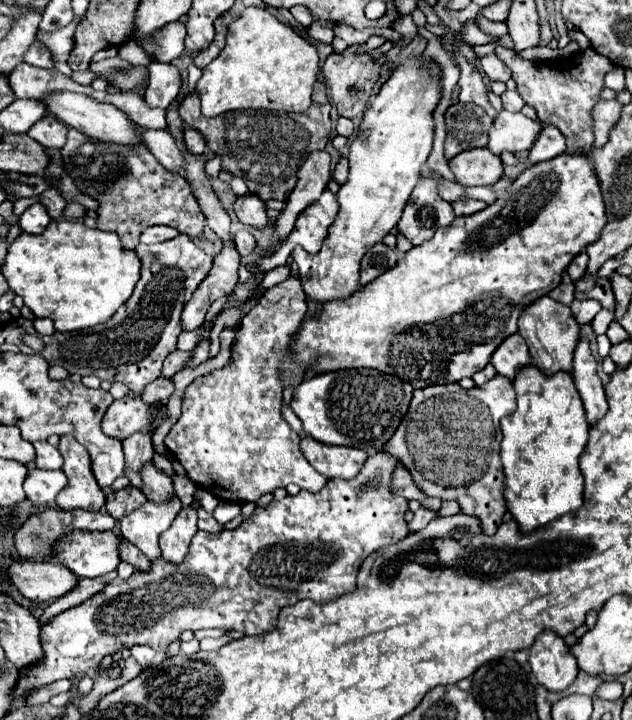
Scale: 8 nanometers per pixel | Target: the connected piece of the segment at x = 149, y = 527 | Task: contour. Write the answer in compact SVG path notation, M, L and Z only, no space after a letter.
M172 496L172 500L164 504L154 504L148 500L144 508L134 510L126 518L122 518L118 530L126 540L138 546L150 560L154 560L160 554L158 538L172 524L176 514L178 514L176 496Z

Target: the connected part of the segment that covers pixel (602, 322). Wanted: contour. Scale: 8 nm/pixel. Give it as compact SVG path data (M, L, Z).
M602 308L591 322L592 328L596 335L605 334L610 323L614 320L614 313Z

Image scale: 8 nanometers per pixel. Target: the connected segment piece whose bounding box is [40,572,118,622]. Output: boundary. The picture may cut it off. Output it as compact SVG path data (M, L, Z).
M108 572L108 574L104 574L104 576L98 576L98 578L80 578L78 586L76 586L72 592L60 596L58 600L54 600L54 602L46 608L46 612L42 614L40 622L46 622L46 620L54 618L56 614L60 614L60 612L64 612L64 610L68 610L68 608L82 604L82 602L88 600L90 596L98 594L98 592L100 592L110 580L114 580L116 576L118 576L116 572Z

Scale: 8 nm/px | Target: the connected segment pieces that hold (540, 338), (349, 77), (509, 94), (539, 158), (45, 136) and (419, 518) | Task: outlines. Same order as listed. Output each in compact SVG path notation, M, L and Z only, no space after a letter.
M544 296L536 300L536 304L530 304L528 312L536 320L536 334L534 334L534 340L530 340L526 330L522 330L522 336L528 340L534 366L538 366L544 376L554 376L556 372L572 374L572 358L574 358L574 350L580 340L580 326L576 324L570 308Z
M348 46L346 52L328 56L328 60L324 64L326 86L332 92L332 100L336 104L338 114L344 116L344 118L356 118L356 116L362 116L364 114L364 110L368 108L368 104L372 102L374 84L376 84L376 80L380 76L382 64L384 64L384 58L380 58L380 60L374 62L374 60L368 58L368 54L356 56L354 50L356 50L356 46Z
M506 90L506 92L500 96L500 100L502 100L502 106L504 106L506 110L510 110L510 112L520 112L522 106L524 106L524 100L520 98L520 94L518 94L516 90Z
M544 126L536 144L530 148L530 162L538 164L544 160L552 160L560 154L566 152L566 142L564 136L560 136L560 132L556 132L556 128L552 126Z
M46 114L28 130L28 136L40 142L44 148L60 150L66 144L66 132L68 132L66 124L56 120L52 114Z
M418 508L418 510L414 512L412 522L408 524L408 526L410 526L410 532L420 532L422 528L426 528L426 524L428 524L434 516L436 516L436 514L430 512L430 510L426 510L426 508Z

